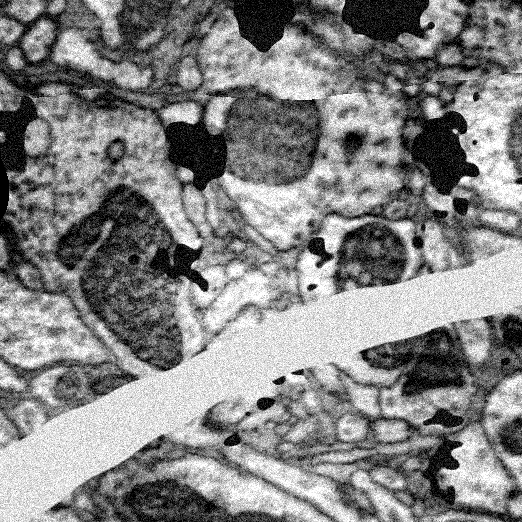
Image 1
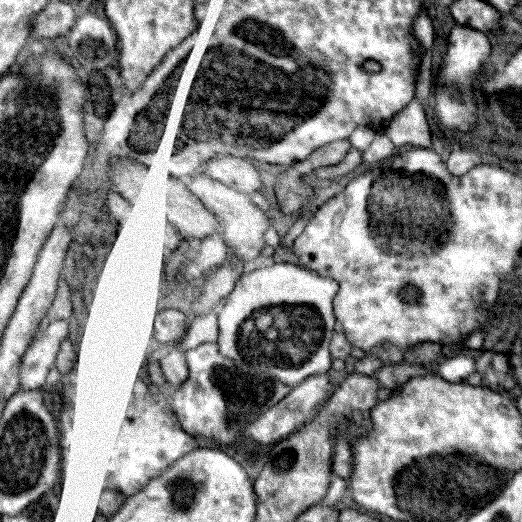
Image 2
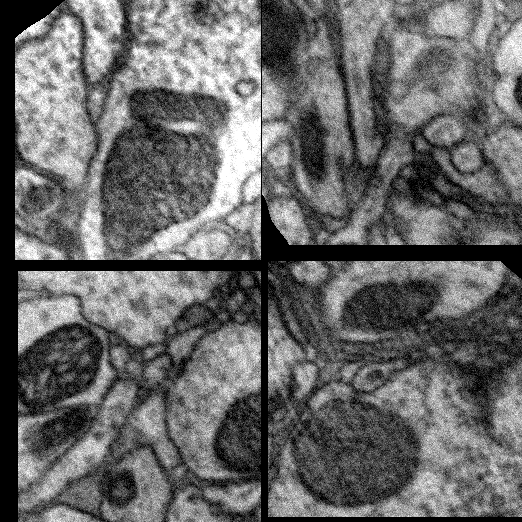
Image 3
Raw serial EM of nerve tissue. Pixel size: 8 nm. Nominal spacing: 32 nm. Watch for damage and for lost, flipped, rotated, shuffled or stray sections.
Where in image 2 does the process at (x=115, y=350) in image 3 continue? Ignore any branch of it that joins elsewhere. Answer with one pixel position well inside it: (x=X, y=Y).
(x=340, y=348)

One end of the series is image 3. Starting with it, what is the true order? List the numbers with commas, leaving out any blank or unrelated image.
3, 1, 2

